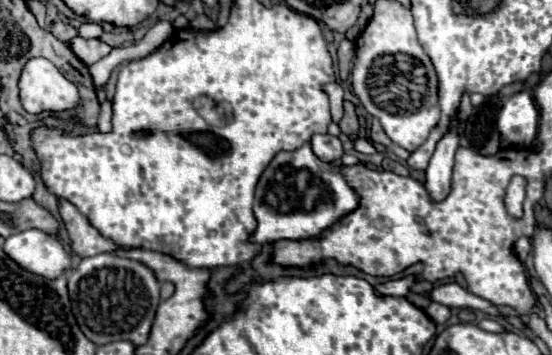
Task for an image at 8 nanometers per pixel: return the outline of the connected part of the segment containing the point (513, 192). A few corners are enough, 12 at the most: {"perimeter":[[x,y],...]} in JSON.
{"perimeter":[[514,177],[506,191],[506,209],[522,215],[524,179]]}

